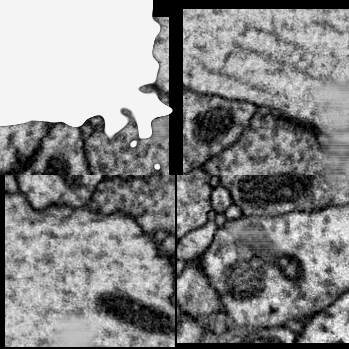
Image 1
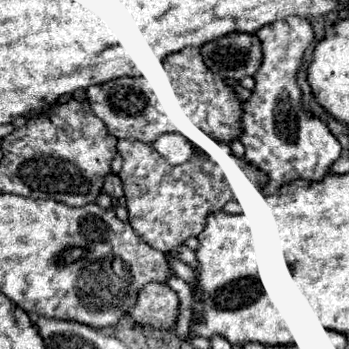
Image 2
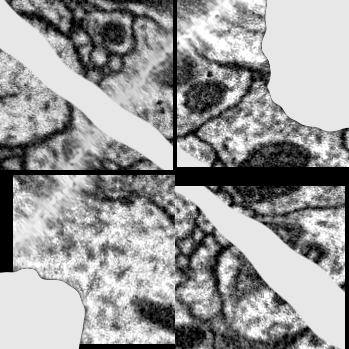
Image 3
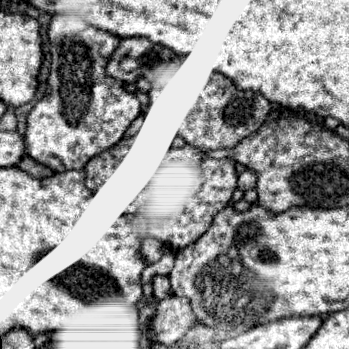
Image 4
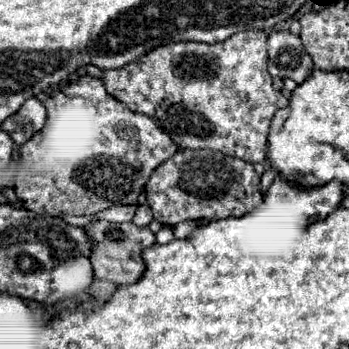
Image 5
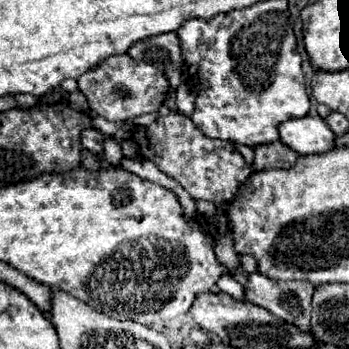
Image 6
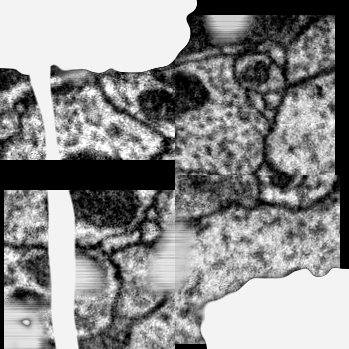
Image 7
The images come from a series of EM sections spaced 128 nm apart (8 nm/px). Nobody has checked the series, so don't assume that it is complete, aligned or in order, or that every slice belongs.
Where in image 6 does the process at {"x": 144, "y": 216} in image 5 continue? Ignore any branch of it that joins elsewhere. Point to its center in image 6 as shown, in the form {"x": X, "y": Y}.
{"x": 93, "y": 140}

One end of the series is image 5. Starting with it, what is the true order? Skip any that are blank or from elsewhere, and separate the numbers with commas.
5, 7, 3, 1, 2, 4, 6

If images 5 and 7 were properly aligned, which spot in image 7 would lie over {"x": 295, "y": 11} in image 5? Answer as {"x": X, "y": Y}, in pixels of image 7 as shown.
{"x": 268, "y": 25}

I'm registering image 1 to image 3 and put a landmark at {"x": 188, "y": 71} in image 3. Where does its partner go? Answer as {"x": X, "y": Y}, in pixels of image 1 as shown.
{"x": 193, "y": 104}

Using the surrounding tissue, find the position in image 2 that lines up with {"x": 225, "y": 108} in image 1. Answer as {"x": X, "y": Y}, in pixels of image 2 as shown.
{"x": 113, "y": 89}

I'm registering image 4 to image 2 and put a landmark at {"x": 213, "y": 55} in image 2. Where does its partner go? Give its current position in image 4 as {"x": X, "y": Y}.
{"x": 149, "y": 55}

